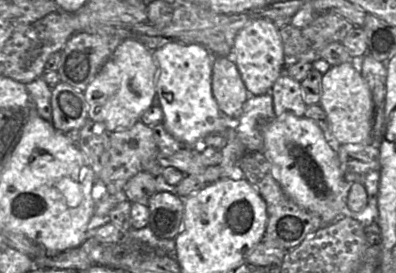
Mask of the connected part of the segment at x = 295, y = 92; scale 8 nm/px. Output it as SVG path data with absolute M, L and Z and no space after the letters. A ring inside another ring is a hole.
M285 72L275 81L270 94L275 117L288 113L296 117L304 116L307 105L302 97L300 82L292 79Z

